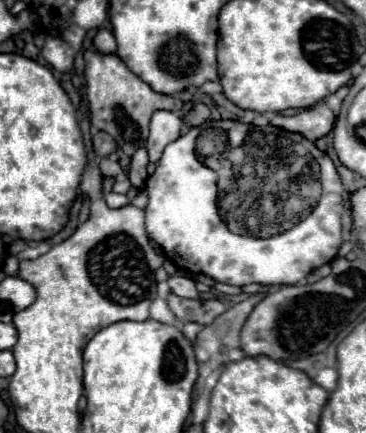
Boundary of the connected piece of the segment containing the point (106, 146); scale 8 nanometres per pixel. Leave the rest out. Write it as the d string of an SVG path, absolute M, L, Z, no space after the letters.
M96 130L92 134L92 142L94 142L94 152L96 156L108 156L110 152L116 150L116 144L114 144L114 138L102 130Z

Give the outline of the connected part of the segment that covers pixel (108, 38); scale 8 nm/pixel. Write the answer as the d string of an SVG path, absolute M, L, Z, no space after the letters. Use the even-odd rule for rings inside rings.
M100 28L100 30L98 30L98 34L96 34L94 40L92 40L92 46L94 46L94 50L104 52L104 54L116 52L116 40L114 40L112 32L106 30L106 28Z

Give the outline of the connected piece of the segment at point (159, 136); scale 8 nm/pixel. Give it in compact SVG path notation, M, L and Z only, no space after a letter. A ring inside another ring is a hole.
M156 110L152 114L149 125L149 136L146 140L146 150L152 162L158 162L164 148L174 142L182 132L182 120L176 112Z

